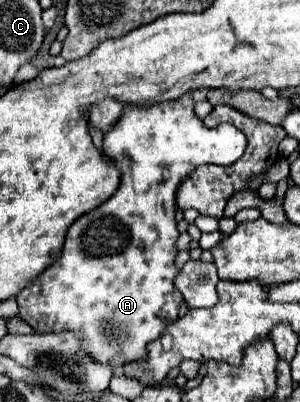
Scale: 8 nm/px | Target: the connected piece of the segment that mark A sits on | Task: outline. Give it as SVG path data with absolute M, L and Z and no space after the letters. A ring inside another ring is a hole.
M191 92L183 94L179 100L151 106L125 104L123 116L111 126L103 140L103 152L115 160L121 170L119 190L99 208L73 222L65 236L61 258L17 294L19 314L35 332L79 332L85 340L83 348L91 358L115 368L131 360L141 360L147 352L147 344L163 332L167 322L177 318L183 296L173 286L173 280L179 274L173 264L177 256L175 242L179 238L175 222L175 190L195 166L229 166L241 158L247 146L245 134L231 124L207 128L203 120L195 116L193 106L195 100Z

